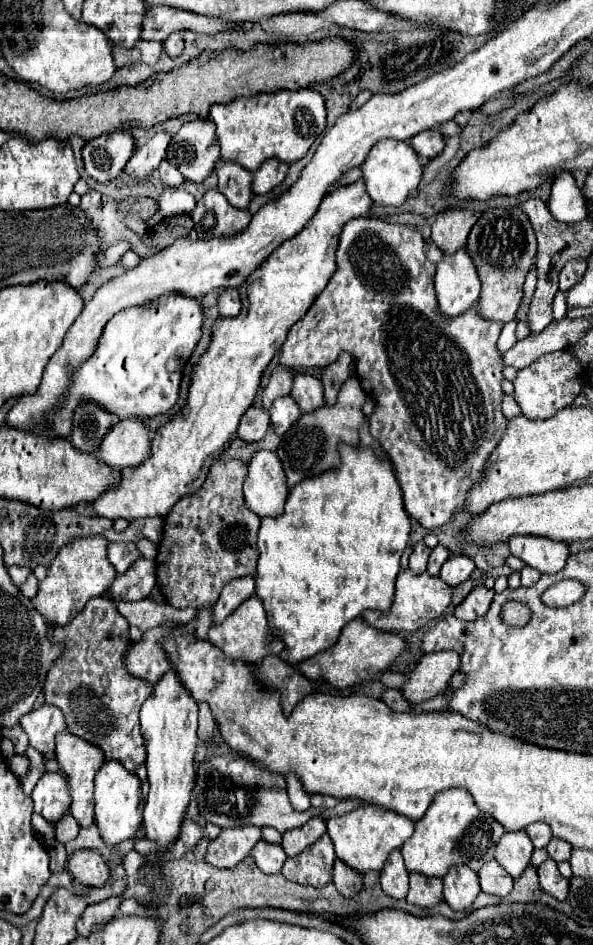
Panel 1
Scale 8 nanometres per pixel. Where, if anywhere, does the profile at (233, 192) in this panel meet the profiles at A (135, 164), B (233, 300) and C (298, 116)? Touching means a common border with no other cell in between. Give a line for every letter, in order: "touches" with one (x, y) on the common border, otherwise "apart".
A: apart
B: apart
C: touches (237, 163)

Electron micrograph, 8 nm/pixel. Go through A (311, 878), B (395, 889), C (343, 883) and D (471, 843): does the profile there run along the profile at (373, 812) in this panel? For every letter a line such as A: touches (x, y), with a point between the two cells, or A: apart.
A: touches (332, 843)
B: touches (387, 857)
C: touches (350, 866)
D: touches (410, 836)

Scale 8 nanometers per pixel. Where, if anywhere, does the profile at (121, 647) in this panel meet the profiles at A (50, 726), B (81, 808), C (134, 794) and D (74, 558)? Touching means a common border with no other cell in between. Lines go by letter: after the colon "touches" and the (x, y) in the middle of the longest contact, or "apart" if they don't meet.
A: touches (60, 711)
B: touches (89, 742)
C: touches (122, 765)
D: touches (78, 613)

